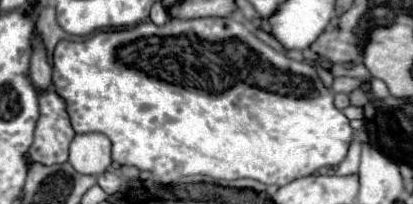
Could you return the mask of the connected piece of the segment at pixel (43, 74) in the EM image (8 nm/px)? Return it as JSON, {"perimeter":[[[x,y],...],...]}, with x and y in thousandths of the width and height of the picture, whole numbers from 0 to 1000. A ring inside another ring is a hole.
{"perimeter":[[[80,172],[80,260],[75,260],[75,397],[85,436],[123,426],[123,309],[114,299],[114,250],[99,181]]]}

